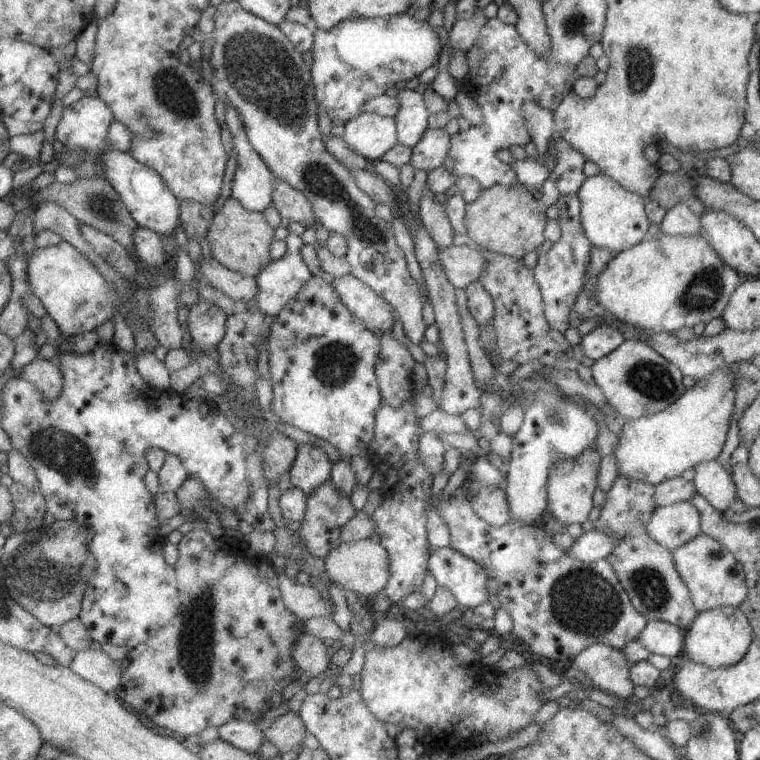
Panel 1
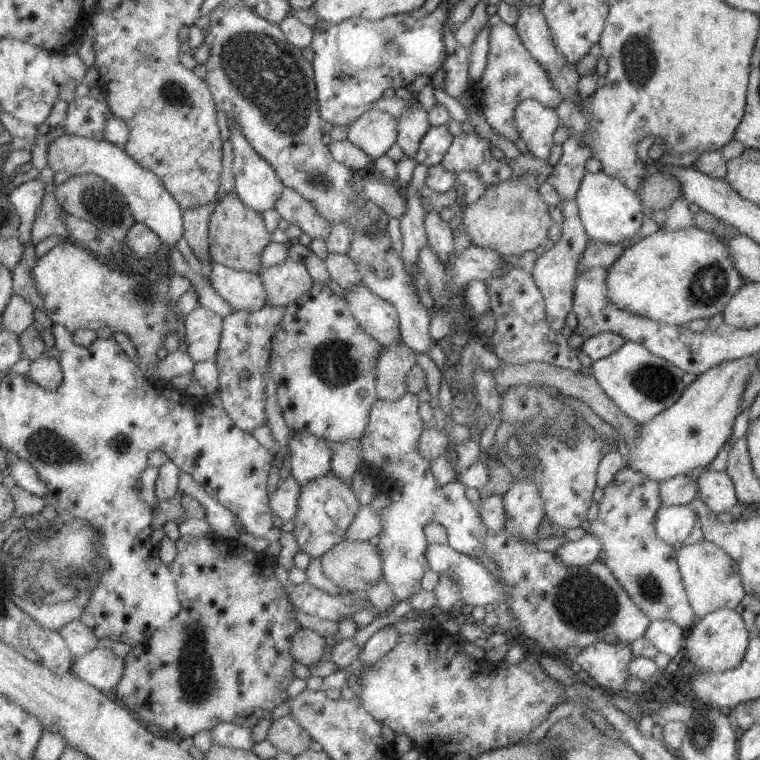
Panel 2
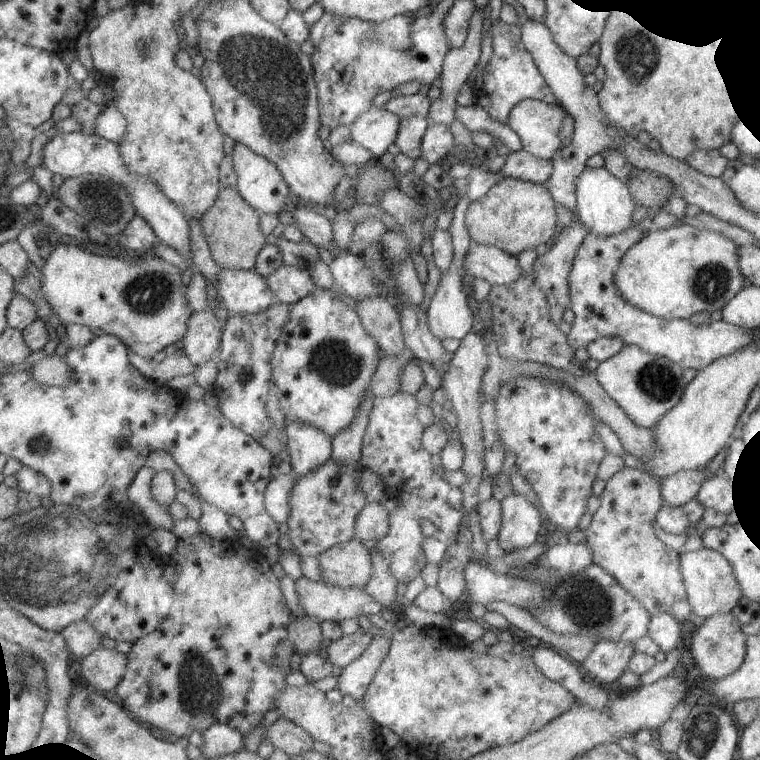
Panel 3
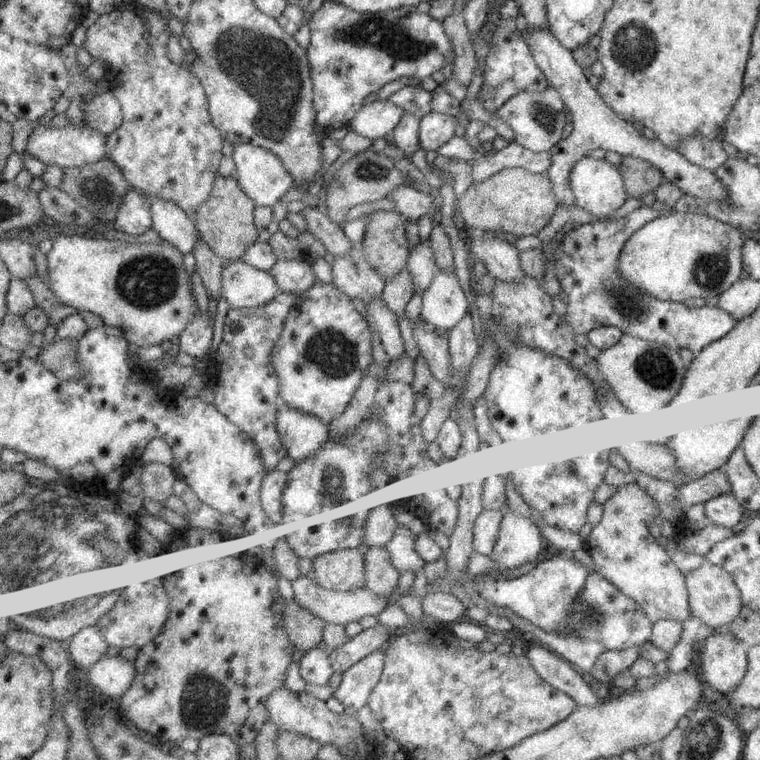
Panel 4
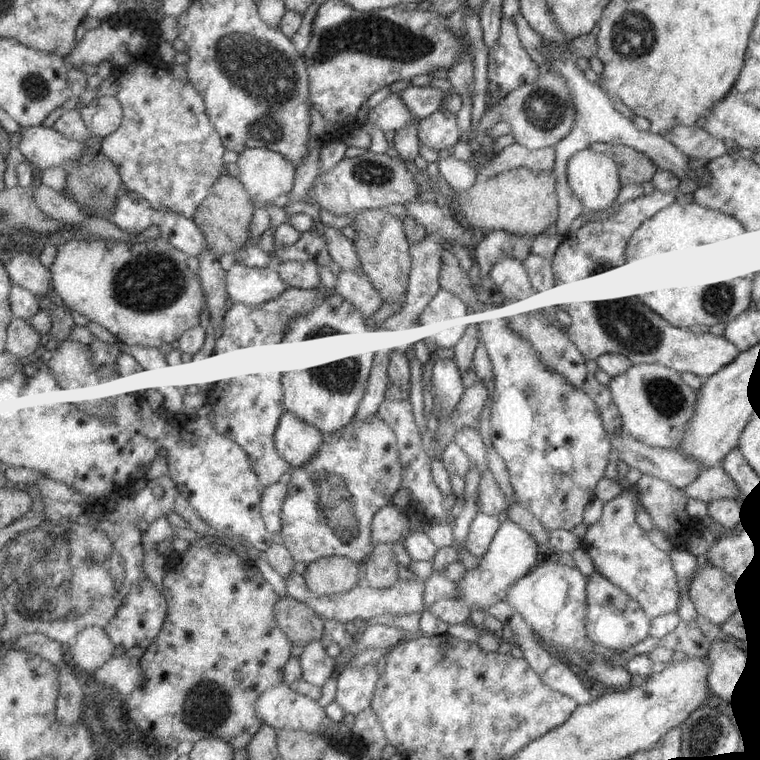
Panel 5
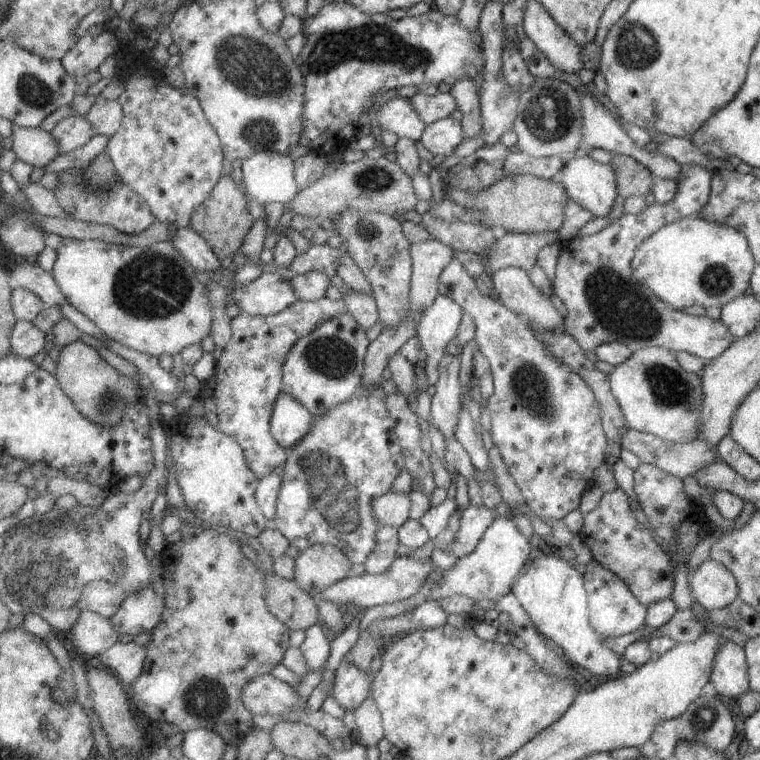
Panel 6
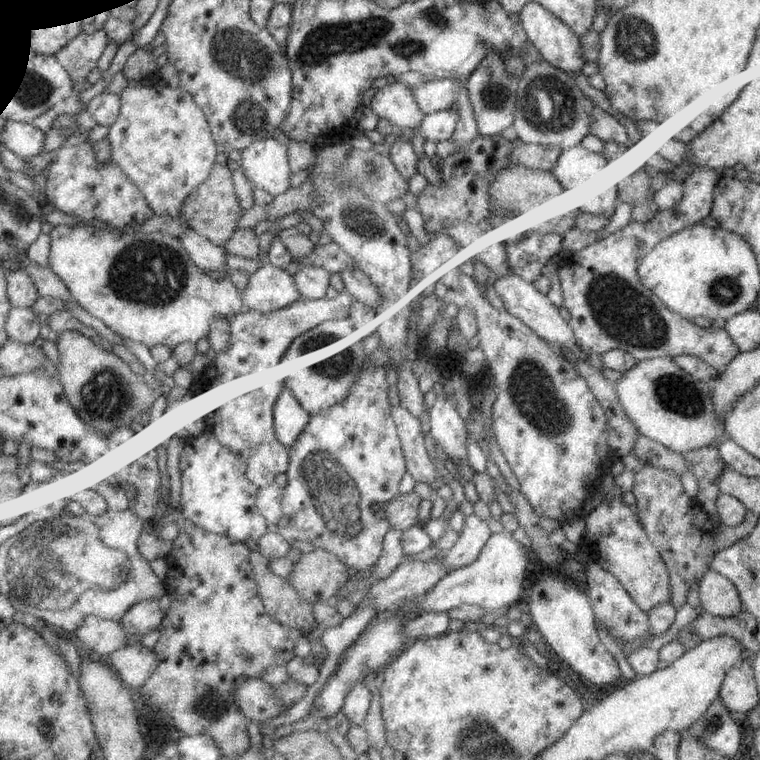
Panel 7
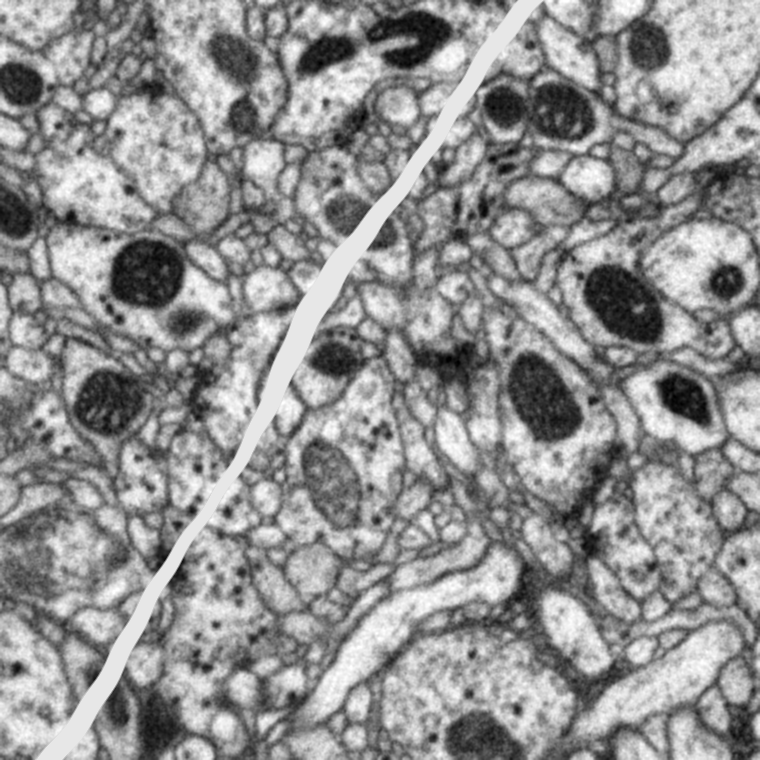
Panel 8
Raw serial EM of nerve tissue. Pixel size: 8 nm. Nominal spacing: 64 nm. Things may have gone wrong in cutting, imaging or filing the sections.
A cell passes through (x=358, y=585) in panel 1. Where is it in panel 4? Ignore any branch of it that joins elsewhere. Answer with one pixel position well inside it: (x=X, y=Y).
(x=344, y=571)

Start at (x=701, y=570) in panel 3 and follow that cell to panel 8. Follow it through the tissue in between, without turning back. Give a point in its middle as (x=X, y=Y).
(x=713, y=588)

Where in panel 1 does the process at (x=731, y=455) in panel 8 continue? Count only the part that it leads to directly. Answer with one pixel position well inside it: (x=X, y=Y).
(x=748, y=490)

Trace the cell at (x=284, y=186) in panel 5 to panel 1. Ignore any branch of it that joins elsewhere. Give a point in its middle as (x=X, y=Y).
(x=255, y=184)

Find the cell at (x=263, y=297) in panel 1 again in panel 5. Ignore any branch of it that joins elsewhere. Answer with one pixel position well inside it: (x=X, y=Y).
(x=301, y=274)

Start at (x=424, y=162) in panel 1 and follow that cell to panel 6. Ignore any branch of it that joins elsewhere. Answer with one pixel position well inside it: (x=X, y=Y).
(x=443, y=137)

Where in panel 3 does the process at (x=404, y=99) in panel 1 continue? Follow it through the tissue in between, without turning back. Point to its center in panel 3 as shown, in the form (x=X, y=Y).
(x=412, y=131)

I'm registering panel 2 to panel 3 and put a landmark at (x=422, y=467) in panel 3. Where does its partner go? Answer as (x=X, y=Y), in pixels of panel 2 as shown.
(x=422, y=467)

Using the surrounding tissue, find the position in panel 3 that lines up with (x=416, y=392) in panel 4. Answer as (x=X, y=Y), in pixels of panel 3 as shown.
(x=419, y=403)

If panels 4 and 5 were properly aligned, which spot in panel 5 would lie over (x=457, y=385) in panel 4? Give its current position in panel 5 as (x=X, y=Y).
(x=463, y=406)

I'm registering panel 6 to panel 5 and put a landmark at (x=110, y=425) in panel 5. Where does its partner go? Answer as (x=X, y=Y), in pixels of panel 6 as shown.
(x=109, y=419)

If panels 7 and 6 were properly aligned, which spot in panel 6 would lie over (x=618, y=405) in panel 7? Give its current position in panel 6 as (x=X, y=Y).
(x=615, y=400)

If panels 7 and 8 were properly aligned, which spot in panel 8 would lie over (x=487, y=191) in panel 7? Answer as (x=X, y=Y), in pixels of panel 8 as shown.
(x=494, y=199)

